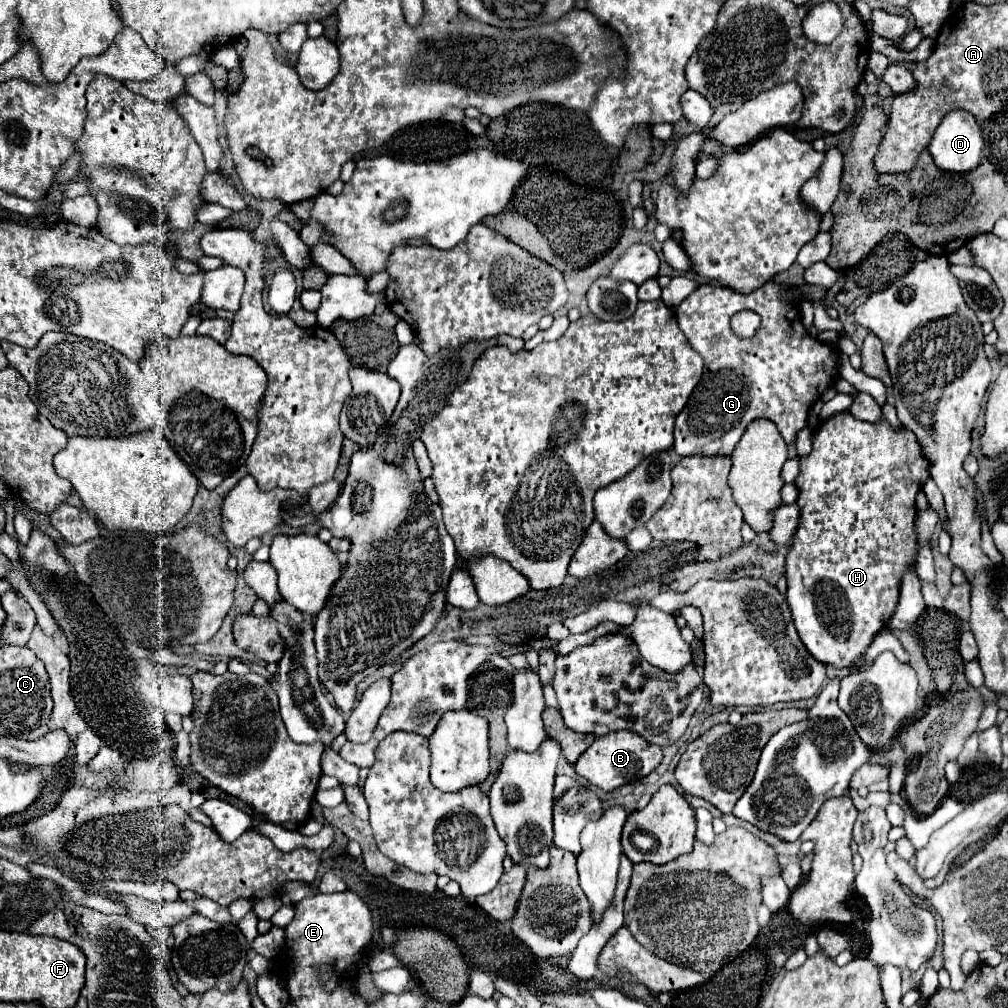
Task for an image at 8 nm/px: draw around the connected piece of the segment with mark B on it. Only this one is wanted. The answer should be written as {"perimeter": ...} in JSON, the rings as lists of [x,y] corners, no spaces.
{"perimeter":[[[612,731],[608,735],[596,737],[594,743],[582,753],[574,769],[580,777],[588,779],[592,785],[610,793],[622,785],[644,779],[660,765],[660,761],[662,761],[662,747],[650,745],[648,741],[644,741],[640,735],[632,731]]]}

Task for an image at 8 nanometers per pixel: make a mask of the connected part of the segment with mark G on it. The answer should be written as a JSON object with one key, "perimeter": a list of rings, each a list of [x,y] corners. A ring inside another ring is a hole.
{"perimeter":[[[766,283],[764,287],[752,291],[750,295],[740,295],[726,287],[714,285],[700,285],[694,293],[690,293],[680,307],[676,309],[678,325],[682,333],[688,337],[694,351],[704,357],[704,375],[690,395],[686,407],[676,417],[674,429],[674,451],[682,457],[690,455],[730,455],[744,429],[754,419],[770,419],[784,441],[792,445],[796,441],[796,433],[806,427],[808,415],[812,405],[822,397],[822,391],[834,387],[836,379],[840,377],[840,363],[838,363],[838,347],[828,345],[816,337],[812,337],[806,327],[802,325],[800,309],[796,303],[786,303],[784,295],[792,289],[792,285],[780,283]],[[738,311],[754,311],[760,315],[762,323],[754,337],[740,339],[730,329],[730,317]]]}

